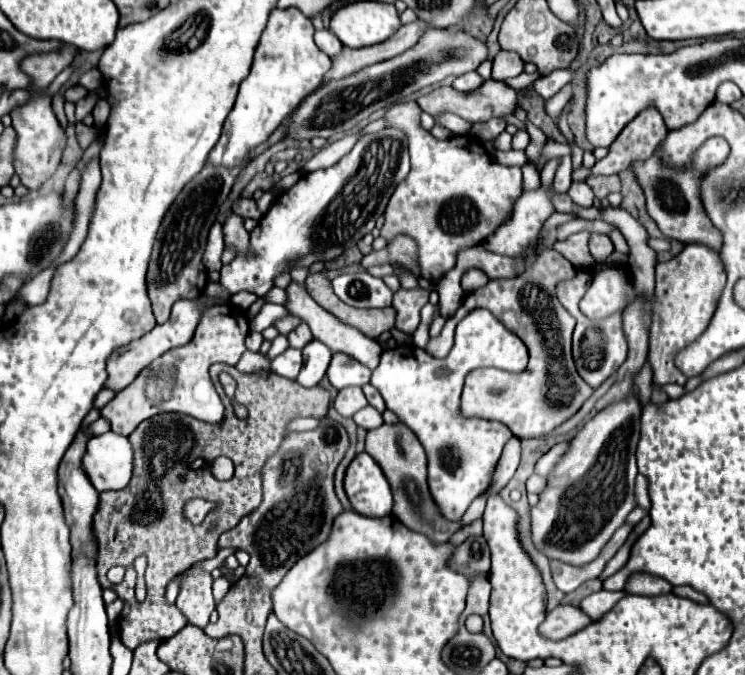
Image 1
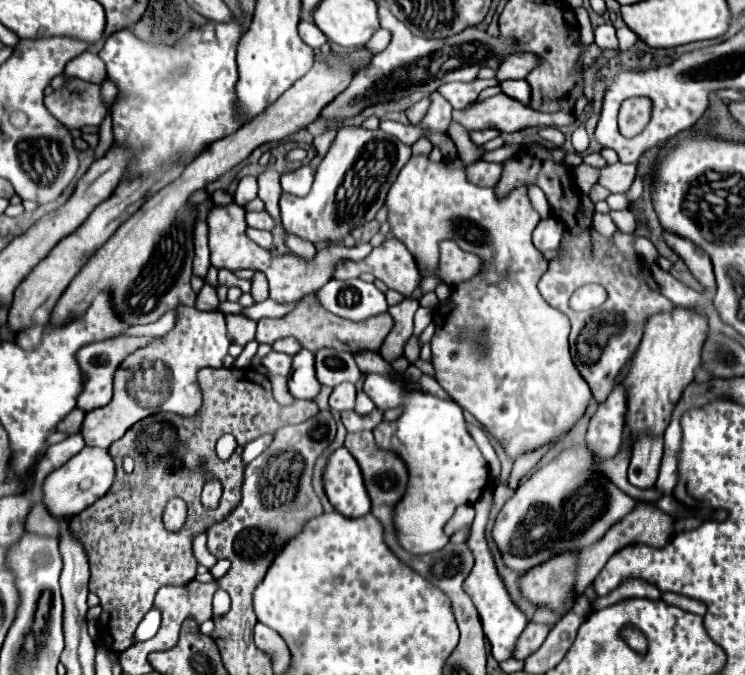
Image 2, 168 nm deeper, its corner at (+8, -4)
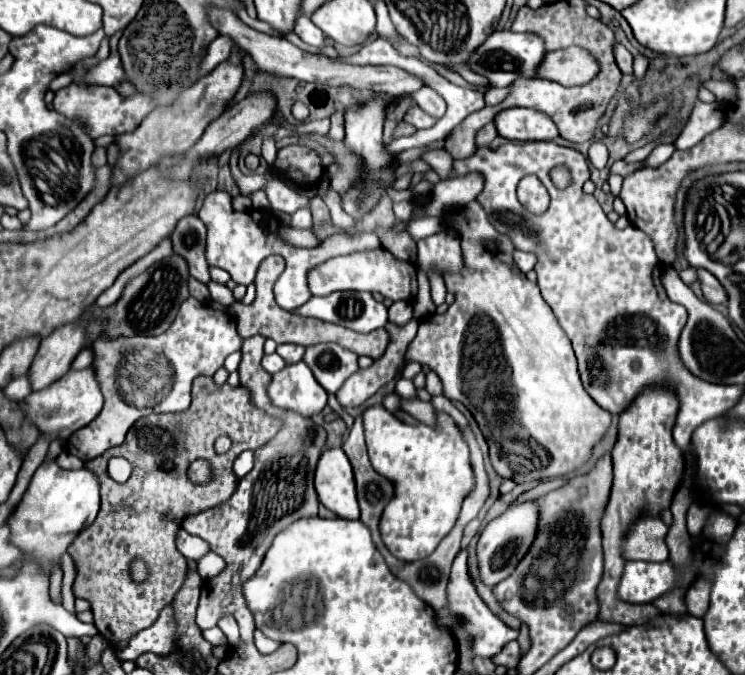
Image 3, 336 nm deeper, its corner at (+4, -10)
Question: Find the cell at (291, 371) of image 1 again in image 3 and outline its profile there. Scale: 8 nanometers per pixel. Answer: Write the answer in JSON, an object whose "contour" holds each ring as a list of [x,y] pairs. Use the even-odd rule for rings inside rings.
{"contour":[[[265,354],[263,360],[261,360],[261,366],[269,372],[269,374],[275,374],[277,370],[281,370],[285,366],[285,362],[279,358],[279,354]]]}

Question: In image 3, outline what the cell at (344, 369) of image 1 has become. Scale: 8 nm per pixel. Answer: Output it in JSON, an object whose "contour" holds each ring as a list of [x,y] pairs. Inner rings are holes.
{"contour":[[[315,344],[305,350],[303,362],[311,368],[317,382],[329,392],[337,392],[341,384],[359,370],[357,354],[339,344]]]}

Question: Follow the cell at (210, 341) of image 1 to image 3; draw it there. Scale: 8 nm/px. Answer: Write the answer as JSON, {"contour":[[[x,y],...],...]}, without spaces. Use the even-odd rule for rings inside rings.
{"contour":[[[187,298],[181,304],[181,310],[175,318],[175,322],[159,336],[119,336],[119,338],[101,338],[93,342],[93,372],[95,378],[99,382],[101,394],[103,394],[103,410],[99,412],[99,416],[89,422],[87,426],[83,426],[81,430],[77,430],[75,434],[71,434],[71,438],[65,442],[65,450],[69,454],[75,454],[81,460],[93,460],[97,456],[101,456],[105,450],[121,444],[125,440],[125,434],[129,430],[129,426],[133,426],[133,422],[141,416],[147,416],[151,412],[161,414],[161,412],[183,412],[189,408],[191,404],[191,382],[197,376],[213,376],[221,366],[223,360],[231,354],[241,350],[243,338],[237,334],[233,316],[229,312],[221,312],[211,308],[211,304],[203,304],[195,298]]]}

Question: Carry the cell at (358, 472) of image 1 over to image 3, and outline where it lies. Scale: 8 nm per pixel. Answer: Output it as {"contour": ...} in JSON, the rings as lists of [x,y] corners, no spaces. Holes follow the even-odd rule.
{"contour":[[[331,448],[321,454],[315,470],[315,490],[319,502],[337,516],[347,520],[359,518],[353,468],[341,448]]]}

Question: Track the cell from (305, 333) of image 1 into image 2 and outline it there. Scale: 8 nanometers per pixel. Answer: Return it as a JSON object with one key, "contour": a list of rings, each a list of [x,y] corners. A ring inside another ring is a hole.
{"contour":[[[281,338],[281,340],[277,340],[273,344],[273,350],[285,352],[285,354],[291,354],[293,356],[293,354],[297,354],[301,350],[301,346],[299,346],[299,342],[295,338]]]}

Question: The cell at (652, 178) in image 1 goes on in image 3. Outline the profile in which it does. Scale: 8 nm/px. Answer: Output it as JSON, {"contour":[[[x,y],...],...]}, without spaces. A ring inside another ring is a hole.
{"contour":[[[699,270],[699,282],[701,282],[701,290],[703,296],[709,304],[725,304],[727,302],[727,292],[721,286],[721,282],[707,270]]]}

